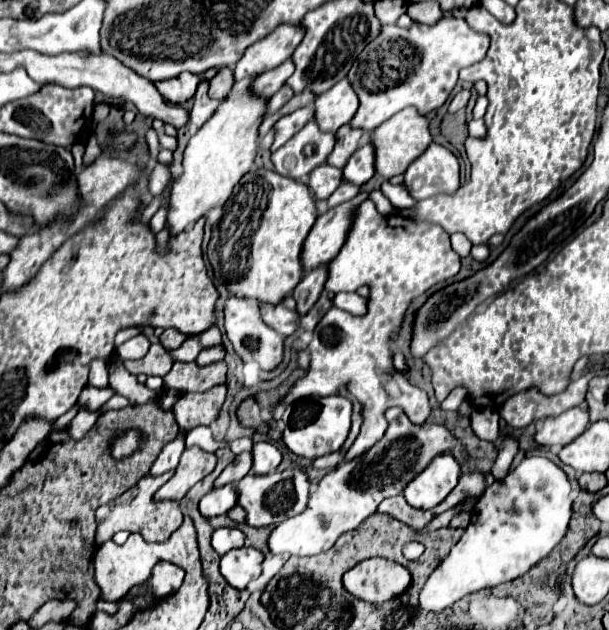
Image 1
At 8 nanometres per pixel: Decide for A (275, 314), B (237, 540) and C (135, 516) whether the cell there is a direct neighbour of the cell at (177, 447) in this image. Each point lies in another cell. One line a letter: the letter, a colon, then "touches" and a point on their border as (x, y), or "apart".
A: apart
B: apart
C: touches (161, 473)

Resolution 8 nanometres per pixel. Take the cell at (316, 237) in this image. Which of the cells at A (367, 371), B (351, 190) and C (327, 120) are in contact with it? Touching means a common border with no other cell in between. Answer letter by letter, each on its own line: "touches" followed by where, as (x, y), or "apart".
A: touches (349, 229)
B: touches (345, 201)
C: apart

